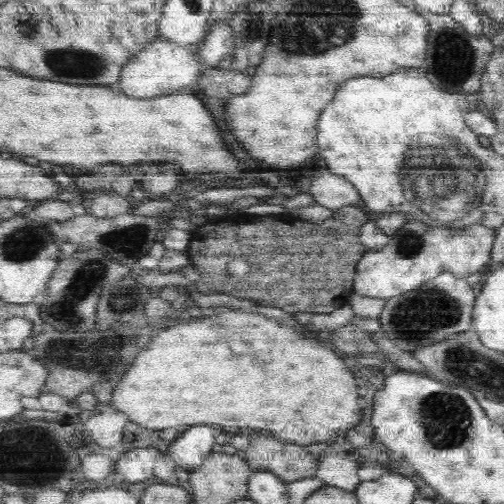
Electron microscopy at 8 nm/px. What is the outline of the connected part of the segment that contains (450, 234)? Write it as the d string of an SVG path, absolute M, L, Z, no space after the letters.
M420 220L407 221L390 237L390 242L380 250L367 251L357 262L352 292L388 299L415 290L444 271L460 278L477 271L485 273L489 268L495 234L493 228L479 224L468 228L444 228L442 225L424 224Z

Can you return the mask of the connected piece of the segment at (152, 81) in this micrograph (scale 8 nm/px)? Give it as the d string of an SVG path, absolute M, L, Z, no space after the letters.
M160 38L122 68L120 88L124 94L132 98L164 96L164 94L172 94L172 92L178 92L180 88L188 88L190 84L195 84L204 68L206 67L198 55L192 54L191 47L180 46Z

